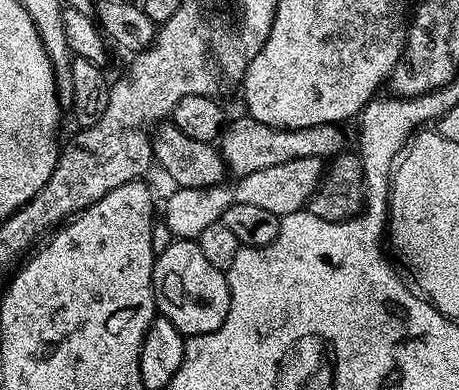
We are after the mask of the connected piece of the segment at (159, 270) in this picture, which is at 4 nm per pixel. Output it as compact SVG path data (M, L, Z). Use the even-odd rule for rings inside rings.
M173 239L166 251L155 254L152 286L157 310L182 331L207 331L222 327L230 311L230 287L225 270L214 267L214 263L202 255L199 240Z

